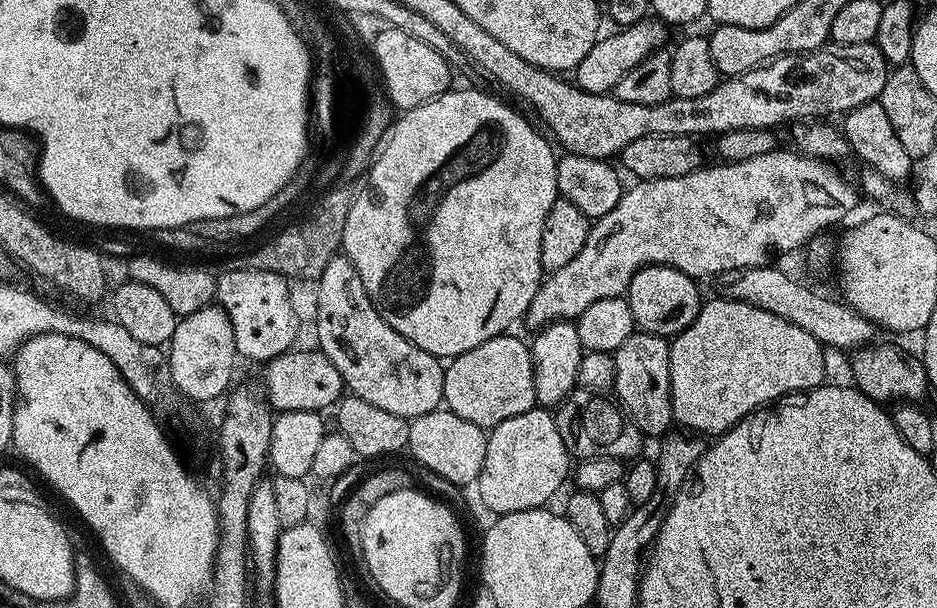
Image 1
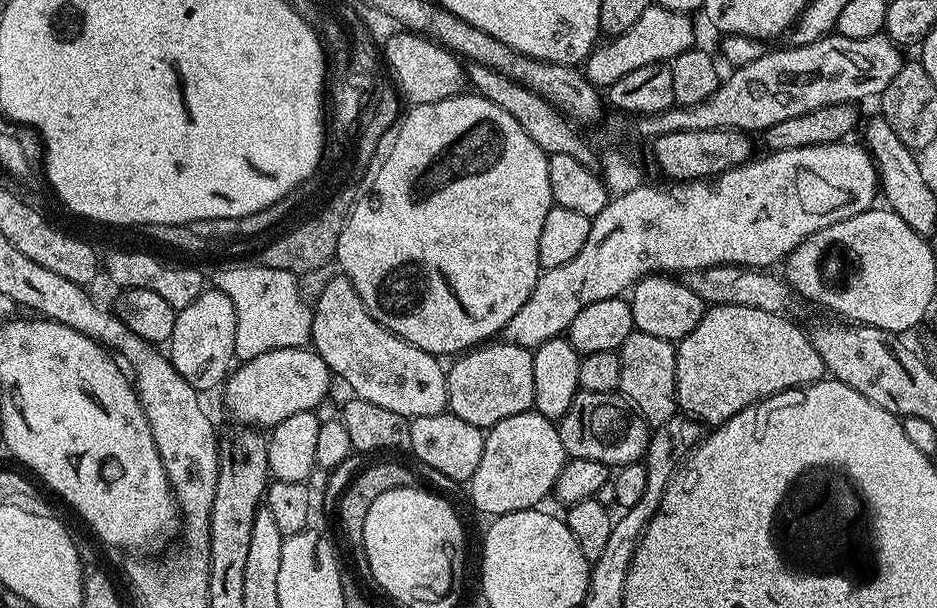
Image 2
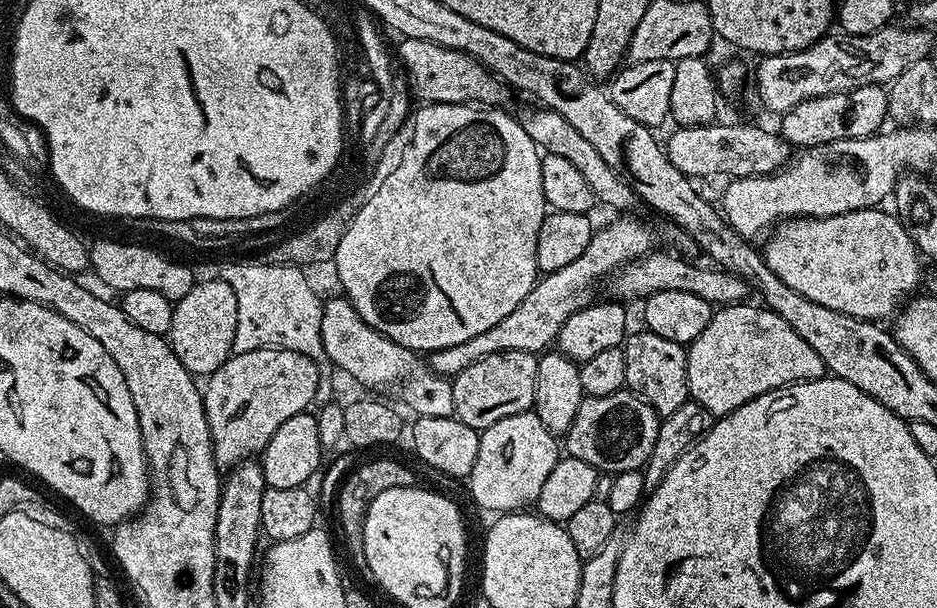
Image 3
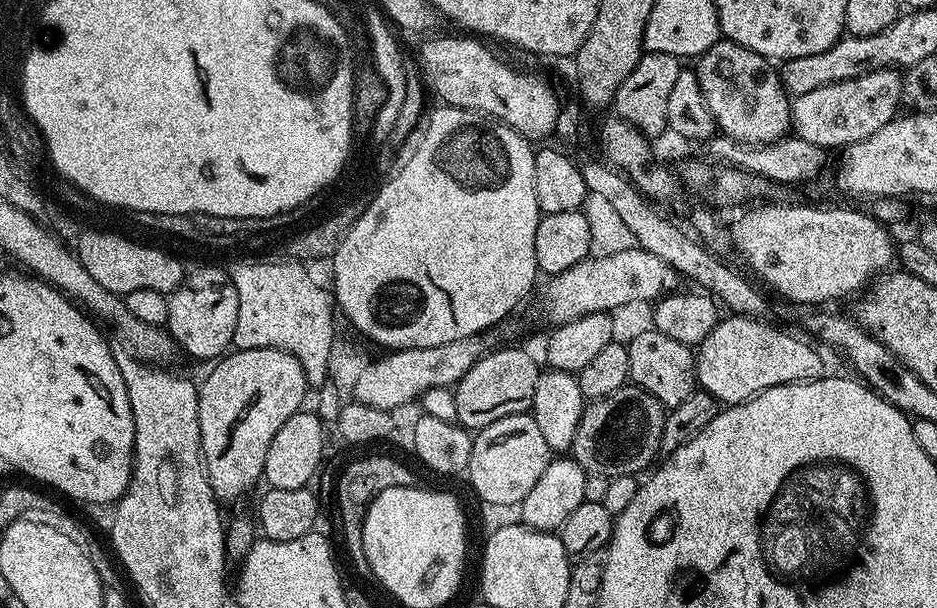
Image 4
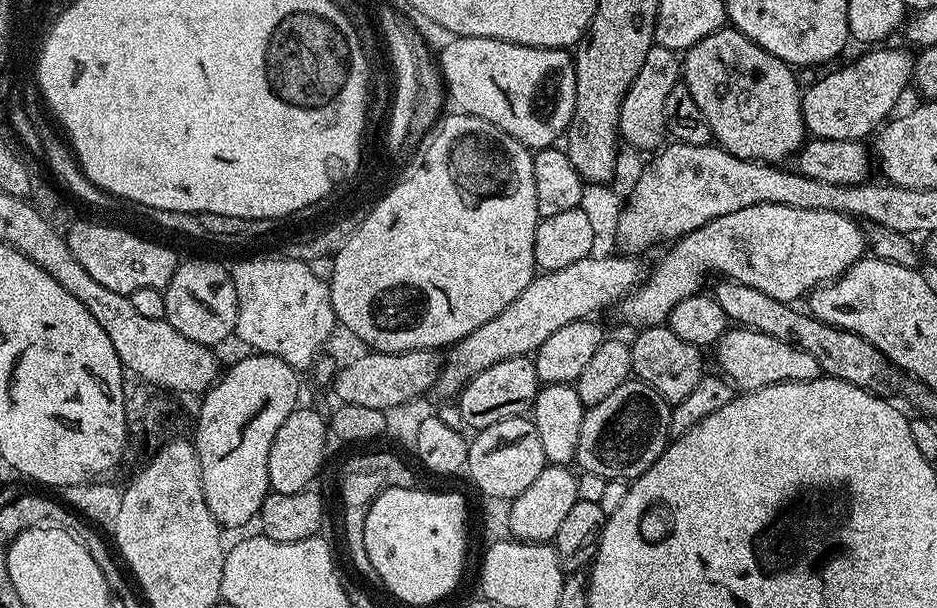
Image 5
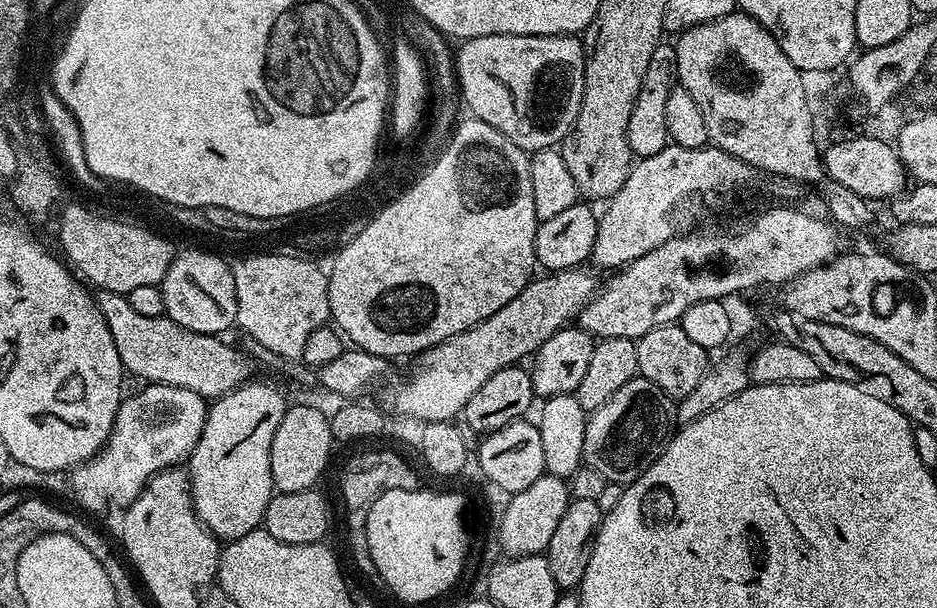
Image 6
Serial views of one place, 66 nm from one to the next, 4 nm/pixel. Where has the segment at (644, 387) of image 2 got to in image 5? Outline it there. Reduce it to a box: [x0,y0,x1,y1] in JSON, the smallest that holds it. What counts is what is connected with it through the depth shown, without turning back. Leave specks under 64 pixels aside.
[631,326,706,405]

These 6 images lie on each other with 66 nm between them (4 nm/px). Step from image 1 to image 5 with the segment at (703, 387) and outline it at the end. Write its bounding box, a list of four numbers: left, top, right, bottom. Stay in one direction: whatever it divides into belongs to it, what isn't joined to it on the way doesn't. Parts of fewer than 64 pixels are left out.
[715,327,822,392]

